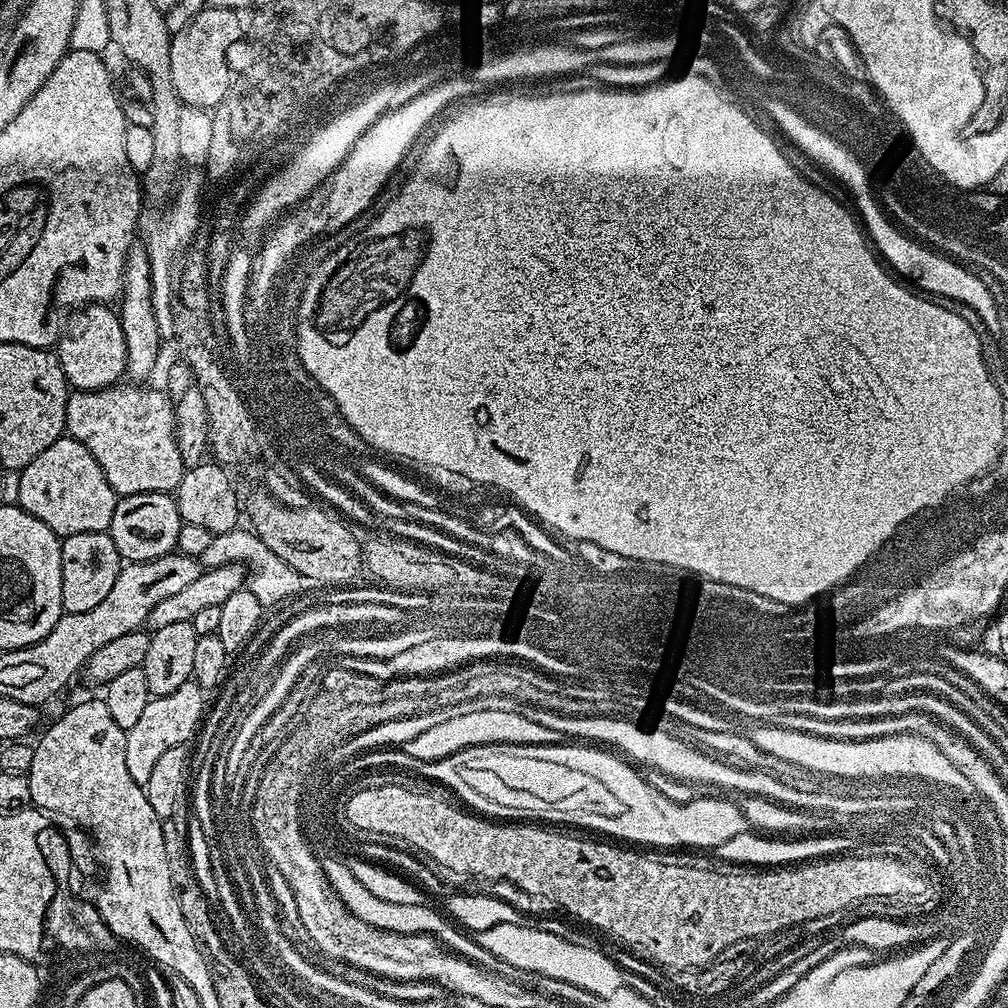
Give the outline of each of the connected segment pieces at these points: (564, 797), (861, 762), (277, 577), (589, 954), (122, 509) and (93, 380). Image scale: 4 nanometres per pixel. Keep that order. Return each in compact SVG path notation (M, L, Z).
M554 742L542 746L510 743L476 745L462 749L440 760L422 761L421 764L416 764L410 772L413 777L421 776L422 779L428 780L427 782L435 782L448 787L450 791L456 793L461 801L465 800L463 803L469 809L488 815L492 811L492 802L486 806L482 796L476 792L478 788L474 784L468 784L468 772L470 770L488 770L489 773L502 778L502 781L511 791L518 791L518 798L522 798L524 794L532 796L532 800L538 798L536 804L520 804L520 806L540 808L540 802L546 802L548 806L554 806L554 810L556 810L556 802L558 802L558 806L562 806L562 810L558 810L558 814L544 814L544 822L551 822L556 826L573 824L576 827L573 829L576 830L593 828L596 832L609 832L612 836L621 836L621 841L624 842L633 840L639 844L657 848L664 846L664 820L668 820L668 816L664 816L664 800L660 800L660 796L656 796L656 792L652 792L652 788L644 788L644 784L640 784L640 780L636 780L636 776L632 776L632 772L628 772L628 768L620 768L618 758L611 751L601 750L596 746L579 748L576 745L579 743L576 742L564 743L568 744Z
M761 726L750 739L754 746L767 748L767 753L808 764L808 768L824 768L828 772L844 772L844 782L852 776L881 776L884 772L904 772L915 777L931 778L945 789L960 789L967 793L971 789L970 782L962 775L962 770L934 746L926 738L918 738L914 734L891 736L890 738L874 738L870 742L838 742L826 738L814 738L814 734L797 734L794 730L778 730Z
M235 528L217 533L213 535L210 545L206 546L203 552L208 560L204 566L205 569L236 563L250 569L248 589L266 610L279 607L282 600L288 600L291 596L300 596L307 588L310 588L310 581L302 574L298 574L294 566L286 566L286 562L282 562L251 529Z
M527 923L522 926L490 926L490 930L482 930L475 933L474 939L478 946L486 946L486 950L496 959L509 963L510 966L521 970L532 971L533 968L540 968L539 975L548 975L550 978L561 979L562 982L572 983L581 987L582 990L589 991L605 1000L607 996L612 996L620 984L616 984L616 972L621 969L617 961L612 961L604 952L599 952L596 948L587 948L584 944L575 944L572 940L567 940L564 936L555 936L552 932L543 932L540 928L531 928Z
M143 492L117 499L109 535L120 557L127 563L157 560L176 548L178 531L183 520L173 495L164 492Z
M86 304L75 313L72 325L67 325L66 334L61 335L55 354L60 360L62 370L66 374L69 385L73 389L82 392L97 392L99 388L111 388L117 383L116 380L121 375L125 375L127 366L126 338L123 337L120 317L115 311L111 312L108 304Z

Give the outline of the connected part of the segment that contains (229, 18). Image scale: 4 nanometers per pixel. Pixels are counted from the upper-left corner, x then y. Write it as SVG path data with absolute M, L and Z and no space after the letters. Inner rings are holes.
M206 7L203 8L203 10L184 27L184 29L178 30L178 34L172 36L172 41L170 42L170 78L174 78L174 90L178 90L178 98L180 99L181 105L189 104L195 108L207 108L212 110L226 98L226 94L234 83L234 75L232 76L231 70L228 69L228 51L230 51L239 40L241 43L242 28L240 32L240 19L242 19L241 13L222 10L221 8Z

